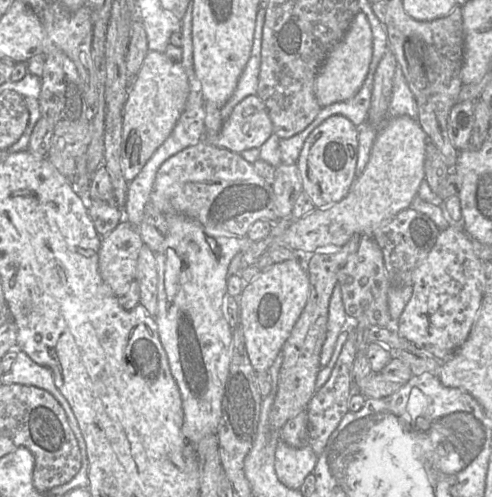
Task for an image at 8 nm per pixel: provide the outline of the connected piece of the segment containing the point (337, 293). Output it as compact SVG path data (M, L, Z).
M337 283L332 292L329 303L327 335L320 354L321 368L329 363L336 345L337 338L343 331L343 326L346 323L346 320L347 314L345 312L342 300L341 287Z

